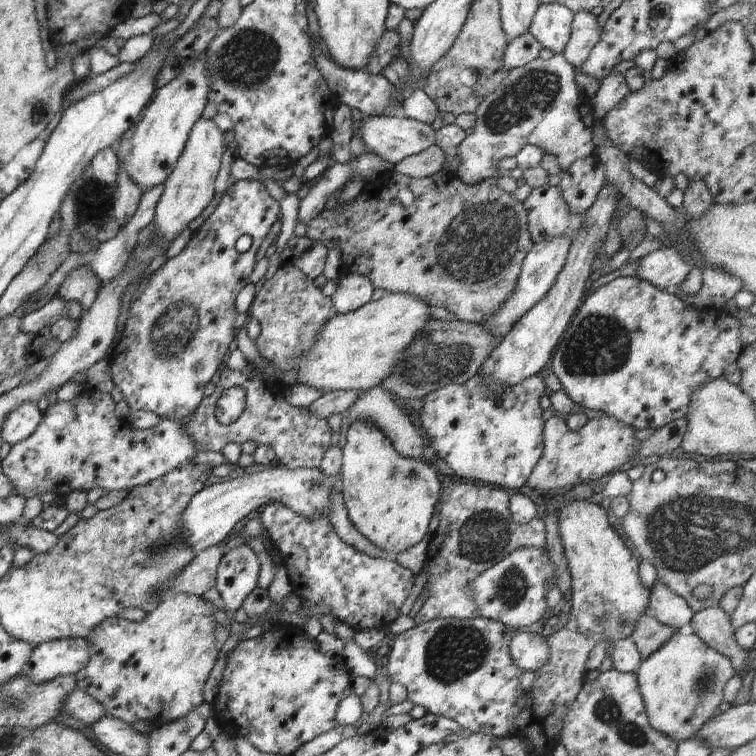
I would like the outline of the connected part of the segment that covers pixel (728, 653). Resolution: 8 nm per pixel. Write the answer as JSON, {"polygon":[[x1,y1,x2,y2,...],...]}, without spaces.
{"polygon":[[719,606,693,613,690,622,694,633,716,652,732,663,733,669,742,674,752,662,753,652,745,651,735,639,735,628,729,614]]}

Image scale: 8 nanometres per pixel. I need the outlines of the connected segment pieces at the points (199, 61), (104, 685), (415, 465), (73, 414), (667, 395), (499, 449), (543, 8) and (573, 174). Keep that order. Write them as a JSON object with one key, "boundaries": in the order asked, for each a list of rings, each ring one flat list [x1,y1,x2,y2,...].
{"boundaries":[[[202,56,194,59,191,63,186,63,180,71,167,85,158,87,154,90,151,100,140,111,136,122,122,135,122,141,119,147,119,158,124,164,126,172,130,178,141,186,142,190,151,189,168,178,168,175,174,170,178,157,182,154,184,145,188,140,191,128,194,123,202,117,202,111,206,108,208,92,211,89,211,74,207,67,207,60]],[[174,593,148,609,149,615,142,622,119,616,103,620,86,638,92,652,88,666,75,674,78,688,101,702,108,716,122,719,128,724,152,720,155,726,160,726,182,718,204,703,204,684,218,658,219,649,214,638,217,622,212,605,198,595]],[[354,419,346,433,343,461,338,478,342,479,342,496,348,516,356,530,372,544,397,555,417,545,426,534,432,531,431,524,434,506,442,494,439,467,428,465,425,460,409,459,400,456,392,446,390,439,372,421]],[[85,390,82,394,77,395,69,401,56,401,54,404,49,404,45,412,42,412,40,424,33,430,33,433,11,446,6,458,1,460,1,471,10,479,13,487,13,494,29,499,30,497,39,496,45,492,58,491,64,484,71,485,72,490,85,490,88,492,91,488,103,488,105,493,111,490,133,489,136,485,145,485,161,476,164,476,168,471,174,470,182,465,190,465,192,458,198,452,195,442,185,433,185,426,180,421,174,419,161,419,161,421,154,428,146,428,146,430,139,431,132,429,126,424,126,419,121,419,116,415,116,403,112,401,110,393,101,393,98,390]],[[618,277,610,283,602,286,584,300,581,308,576,311,574,318,566,327,560,342,555,346,552,355,551,372,554,373,562,389,576,404,590,408,590,410,600,410,600,412,613,416,616,420,635,429,654,428,657,430,666,426,669,422,681,419,685,416,688,403,691,399,692,391,701,384,712,379,724,376,724,371,732,362,736,362,740,351,743,349,743,342,739,335,739,320,730,315,726,308,722,309,697,309,695,306,688,306,676,295,664,292,653,284,640,280,636,277]],[[478,372,464,385,446,385,423,396,423,406,418,411,418,418,441,466,454,478,496,486,511,493,518,492,521,486,527,484,527,478,543,455,545,421,542,419,543,410,539,400,545,394,545,387,544,380,534,375,521,383,497,389,496,385,487,385]],[[541,4,533,16,529,33,543,48,561,53,569,41,574,15,567,6]],[[597,152,586,159,576,159,563,171,558,188,562,198,574,213,582,215,596,200,606,183,606,169]]]}

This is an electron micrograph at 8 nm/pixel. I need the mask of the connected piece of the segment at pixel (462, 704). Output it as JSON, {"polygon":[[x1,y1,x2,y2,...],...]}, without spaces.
{"polygon":[[480,616,471,619,436,619,419,625,415,624,410,630,395,635,394,645,391,647,389,661,387,663,387,674,390,682,404,686,407,690,407,700,410,700,415,705,422,706,426,713,455,720,462,728,468,728,473,733,482,733,496,737,497,739,512,736,510,733,516,728,515,718,523,709,523,698,525,695,525,690,520,685,520,676,524,674,525,670,516,666,509,651,509,642,516,633,516,631,512,630,511,626]]}

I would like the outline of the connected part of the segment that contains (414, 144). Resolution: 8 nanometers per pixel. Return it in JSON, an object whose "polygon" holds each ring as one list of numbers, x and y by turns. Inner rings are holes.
{"polygon":[[363,116,360,124,356,126,355,134,358,135,360,140,363,139,368,153,376,153,380,158,393,165,435,144,435,130,432,129,432,125,406,117]]}

